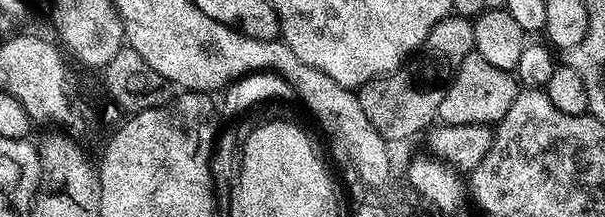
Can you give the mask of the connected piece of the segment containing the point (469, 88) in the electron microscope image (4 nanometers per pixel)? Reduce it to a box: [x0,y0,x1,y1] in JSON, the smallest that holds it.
[438,52,520,127]

